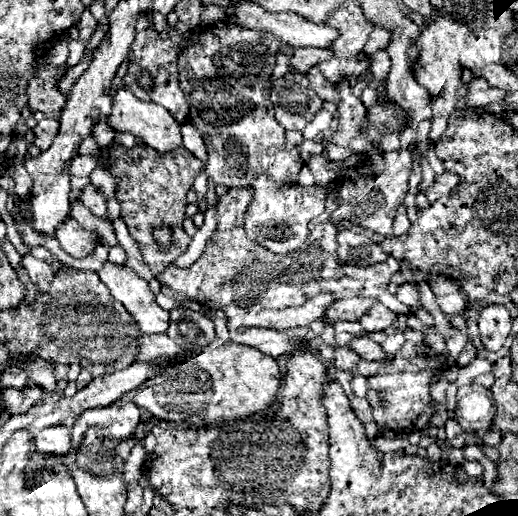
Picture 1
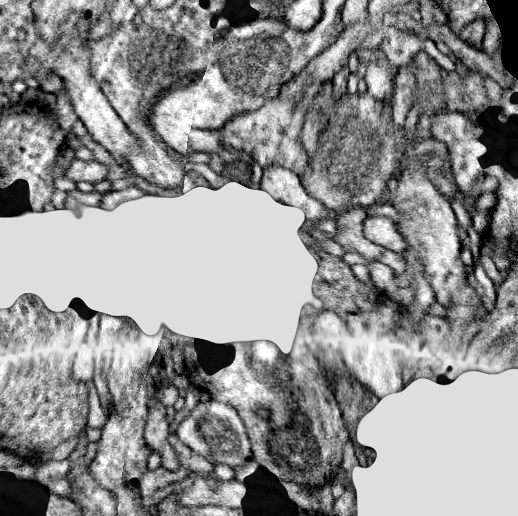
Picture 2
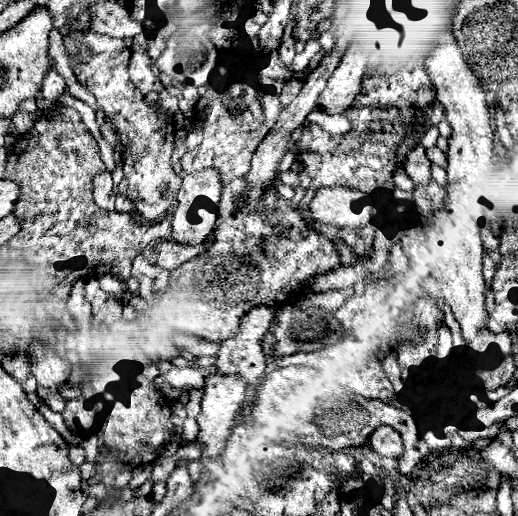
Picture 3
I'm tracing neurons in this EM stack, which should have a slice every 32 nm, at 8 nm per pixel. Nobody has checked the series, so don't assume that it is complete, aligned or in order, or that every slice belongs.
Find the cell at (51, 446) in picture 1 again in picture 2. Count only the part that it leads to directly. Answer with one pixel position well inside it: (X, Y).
(355, 8)

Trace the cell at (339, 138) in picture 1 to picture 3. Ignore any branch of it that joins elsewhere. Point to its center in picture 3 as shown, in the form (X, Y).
(138, 67)

